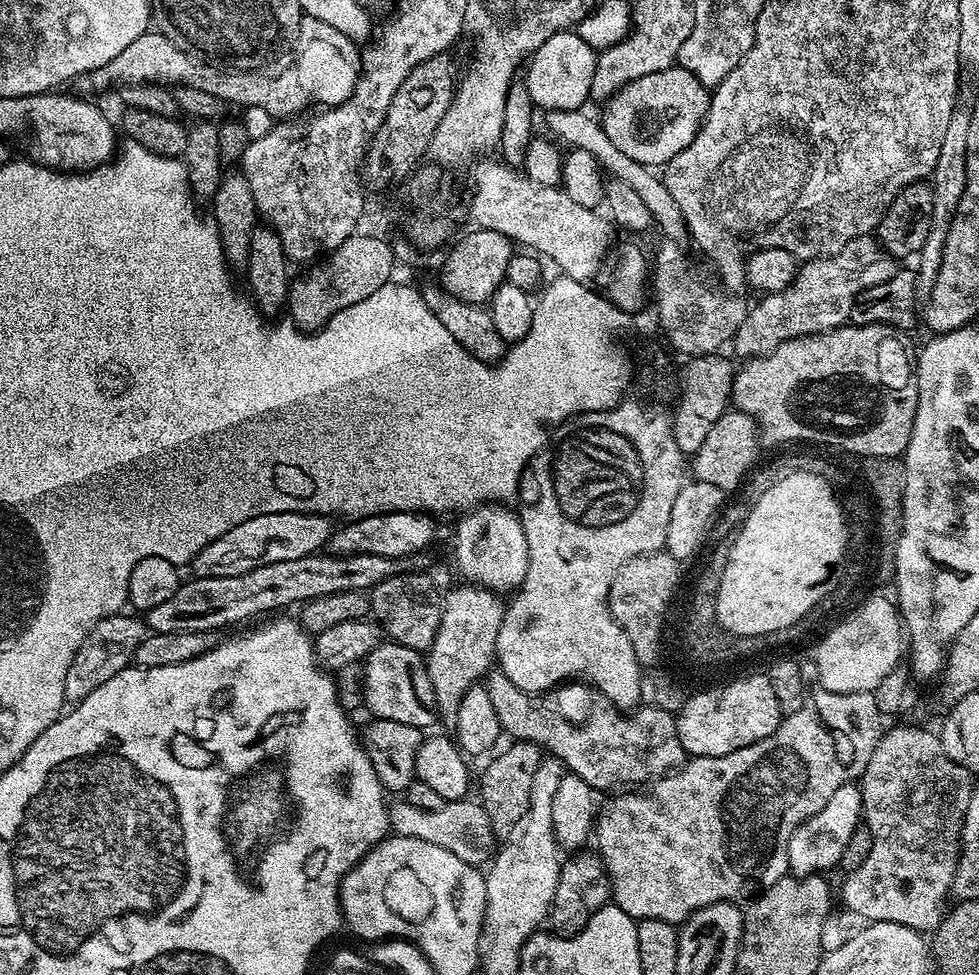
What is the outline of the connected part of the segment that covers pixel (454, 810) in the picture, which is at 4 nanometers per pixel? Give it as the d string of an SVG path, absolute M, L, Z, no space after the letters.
M406 799L397 800L397 804L393 803L388 810L388 823L395 835L422 838L422 842L434 842L434 846L450 850L450 854L462 858L462 862L477 866L487 865L497 851L496 832L490 826L490 818L484 805L475 799L449 800L438 810L418 810L418 806L410 806L410 802Z

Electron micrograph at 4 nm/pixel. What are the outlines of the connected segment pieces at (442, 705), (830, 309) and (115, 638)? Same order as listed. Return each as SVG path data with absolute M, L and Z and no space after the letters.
M467 582L443 597L443 612L437 636L426 652L426 663L430 674L430 686L434 686L436 712L448 726L455 725L458 706L466 690L483 681L493 667L496 658L496 639L504 621L505 601L488 588Z
M871 235L859 236L850 242L846 242L846 246L842 246L842 250L838 250L832 256L820 256L817 260L803 261L799 265L796 276L785 290L761 295L761 300L756 305L753 303L747 309L745 320L734 337L737 354L740 355L740 358L762 356L765 352L775 350L783 340L793 340L799 336L825 332L830 330L828 324L838 328L839 325L836 320L841 320L843 324L849 323L854 310L849 308L848 300L855 304L856 298L864 293L865 288L873 288L887 280L890 275L888 263L890 263L889 257L886 255L879 239L873 238Z
M124 615L105 616L94 626L94 630L90 630L90 634L74 654L74 662L70 662L70 670L66 670L65 701L84 700L86 694L94 694L94 690L98 690L98 686L102 686L102 682L110 682L110 678L114 678L114 674L118 674L123 668L129 667L133 663L135 650L146 635L146 624L139 615Z

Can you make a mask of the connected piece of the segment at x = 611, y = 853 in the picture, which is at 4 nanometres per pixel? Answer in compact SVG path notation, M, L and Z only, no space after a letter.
M819 686L809 687L804 693L802 706L798 710L787 713L781 719L778 730L762 738L762 742L754 742L742 750L734 750L734 754L693 756L685 759L679 768L669 772L668 775L651 781L647 790L624 790L608 798L613 800L606 801L604 809L601 807L595 817L594 842L596 840L595 847L598 849L600 859L604 862L604 870L608 873L611 899L622 911L634 918L665 920L679 925L698 908L720 901L740 902L743 896L752 898L764 889L774 886L774 882L783 880L789 875L786 846L790 846L790 834L794 834L794 830L798 830L798 826L806 822L810 814L818 814L818 810L826 806L826 801L834 795L834 790L838 790L838 786L846 786L861 779L867 769L867 763L870 762L870 754L874 754L880 741L882 735L880 723L882 723L882 717L872 693L838 694Z

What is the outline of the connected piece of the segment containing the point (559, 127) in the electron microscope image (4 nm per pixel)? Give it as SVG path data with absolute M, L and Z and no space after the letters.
M584 108L554 110L553 112L545 111L543 113L544 124L553 132L551 135L557 141L565 140L569 149L581 148L585 152L592 154L600 164L601 169L609 177L626 182L646 204L646 209L652 215L655 227L660 227L668 235L667 239L669 241L679 241L679 236L683 237L686 232L684 219L674 202L674 198L670 198L670 190L666 190L665 181L656 177L652 173L655 171L649 165L642 162L634 162L634 158L629 158L626 154L622 154L622 150L618 150L618 146L614 146L614 142L610 142L610 138L606 138L603 123L597 117L595 120L594 117L587 116L586 113L587 111Z

